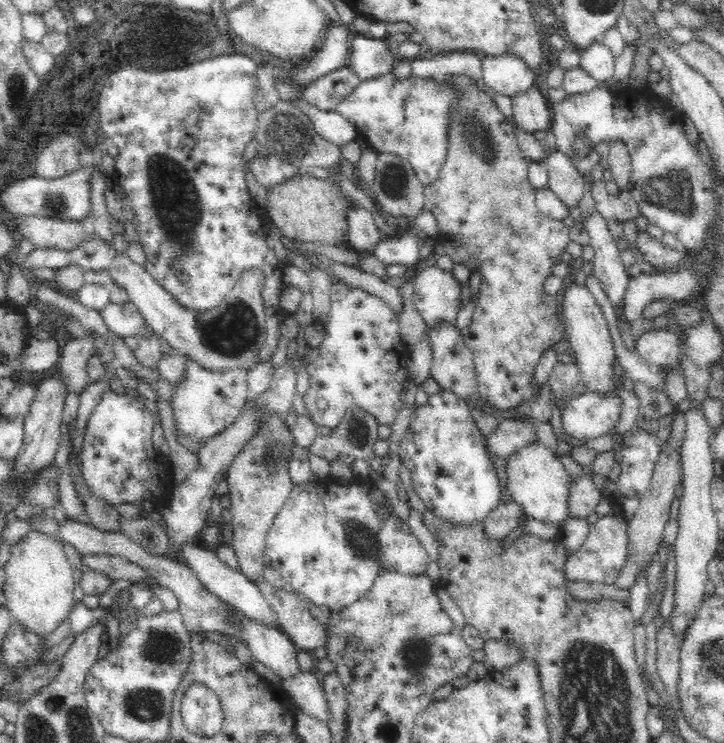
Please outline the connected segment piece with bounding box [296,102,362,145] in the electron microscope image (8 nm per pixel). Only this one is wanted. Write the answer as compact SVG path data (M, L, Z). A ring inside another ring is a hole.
M302 102L296 103L314 122L318 134L334 144L345 145L356 141L362 135L354 124L334 111L320 110L318 107Z

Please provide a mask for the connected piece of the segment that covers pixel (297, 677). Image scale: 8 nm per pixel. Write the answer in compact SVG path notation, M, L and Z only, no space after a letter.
M292 672L280 681L286 694L296 702L297 709L313 714L316 718L328 721L328 709L322 693L322 685L314 672Z

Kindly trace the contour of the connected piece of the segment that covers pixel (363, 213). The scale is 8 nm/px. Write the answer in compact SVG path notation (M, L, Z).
M366 209L358 210L354 214L347 221L348 247L355 249L359 254L363 251L372 252L382 239L382 233L376 228L371 213Z

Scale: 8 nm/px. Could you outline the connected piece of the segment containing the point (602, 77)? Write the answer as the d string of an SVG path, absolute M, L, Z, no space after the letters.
M593 42L588 48L580 50L579 54L579 67L595 81L605 81L613 76L615 57L602 42Z

